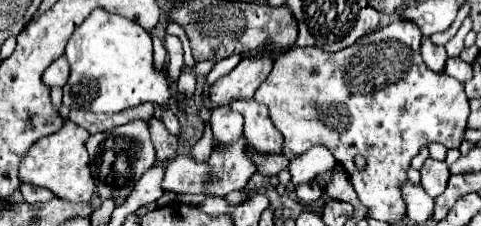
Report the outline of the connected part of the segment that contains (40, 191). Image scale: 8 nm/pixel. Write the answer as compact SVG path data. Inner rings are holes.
M20 186L20 192L22 192L22 196L24 196L24 200L26 200L26 202L34 202L34 204L38 204L38 202L46 202L46 200L54 198L54 194L52 194L52 192L48 192L48 190L44 190L44 188Z

